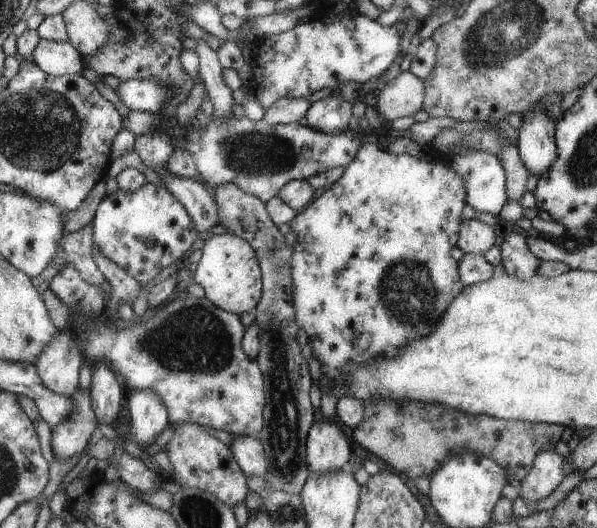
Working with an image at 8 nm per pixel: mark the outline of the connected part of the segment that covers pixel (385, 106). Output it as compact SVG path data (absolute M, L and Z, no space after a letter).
M410 70L387 81L377 96L377 110L393 122L402 116L413 116L422 109L425 98L424 79Z

